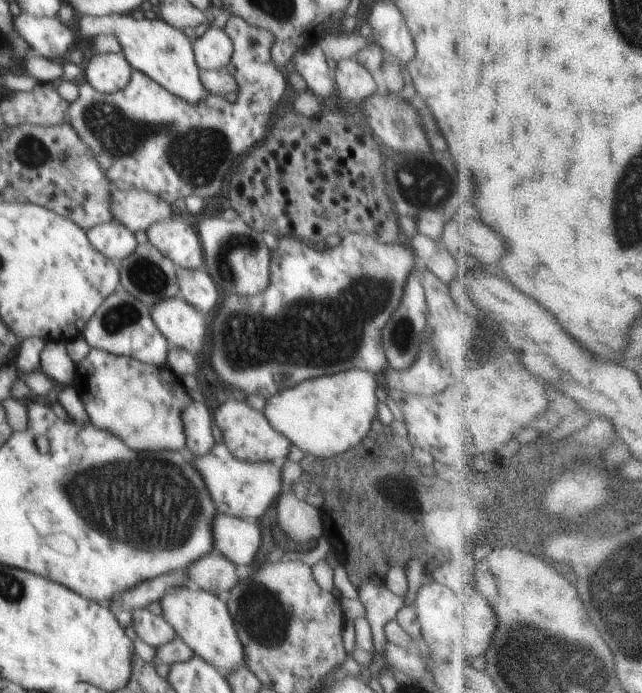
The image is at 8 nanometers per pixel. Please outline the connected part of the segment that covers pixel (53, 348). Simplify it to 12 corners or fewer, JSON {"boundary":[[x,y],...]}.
{"boundary":[[46,340],[40,370],[69,385],[76,363],[65,343]]}

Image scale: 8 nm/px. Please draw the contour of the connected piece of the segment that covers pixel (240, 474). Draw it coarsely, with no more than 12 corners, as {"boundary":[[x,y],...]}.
{"boundary":[[224,442],[194,456],[216,512],[254,521],[281,494],[280,465]]}

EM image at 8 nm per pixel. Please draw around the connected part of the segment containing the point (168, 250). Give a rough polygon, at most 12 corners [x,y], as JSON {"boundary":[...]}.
{"boundary":[[184,218],[146,230],[148,242],[178,268],[200,269],[198,234]]}

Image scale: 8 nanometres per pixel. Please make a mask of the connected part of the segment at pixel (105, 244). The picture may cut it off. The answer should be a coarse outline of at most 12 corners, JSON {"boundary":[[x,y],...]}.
{"boundary":[[116,219],[89,228],[90,244],[117,263],[138,246]]}

